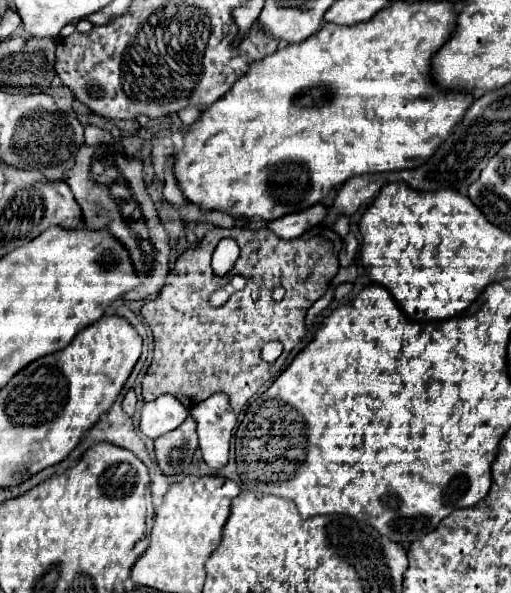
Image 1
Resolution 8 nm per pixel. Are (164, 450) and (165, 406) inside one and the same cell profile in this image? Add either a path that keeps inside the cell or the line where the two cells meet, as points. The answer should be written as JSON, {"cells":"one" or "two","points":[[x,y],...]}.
{"cells":"two","points":[[155,440],[159,436],[164,436],[175,430],[177,426],[180,426],[185,421],[185,418],[190,413]]}

